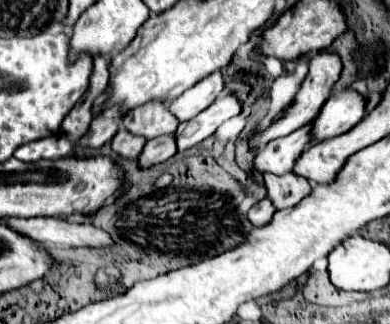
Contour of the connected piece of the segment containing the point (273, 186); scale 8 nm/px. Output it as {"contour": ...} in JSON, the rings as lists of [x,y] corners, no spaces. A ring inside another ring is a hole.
{"contour":[[[286,173],[282,177],[264,175],[264,183],[266,195],[276,209],[294,207],[300,199],[304,199],[312,191],[310,183],[304,177],[296,177],[294,173]]]}

